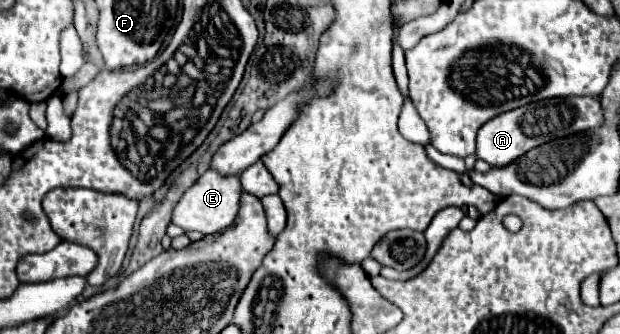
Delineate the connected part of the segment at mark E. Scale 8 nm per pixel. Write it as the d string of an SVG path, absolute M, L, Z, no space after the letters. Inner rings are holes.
M210 169L178 201L174 215L172 215L172 223L186 231L200 231L204 235L220 233L234 223L238 209L240 209L240 195L242 195L240 175L226 177L226 175L220 175L218 171Z

